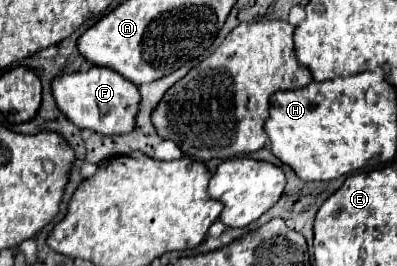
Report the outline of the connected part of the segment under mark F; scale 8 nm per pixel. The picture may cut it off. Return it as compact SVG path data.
M91 66L85 72L59 74L53 78L51 86L57 108L71 120L77 128L89 128L93 132L111 136L127 134L135 128L135 112L139 108L139 90L129 80L123 80L115 70L105 66Z

